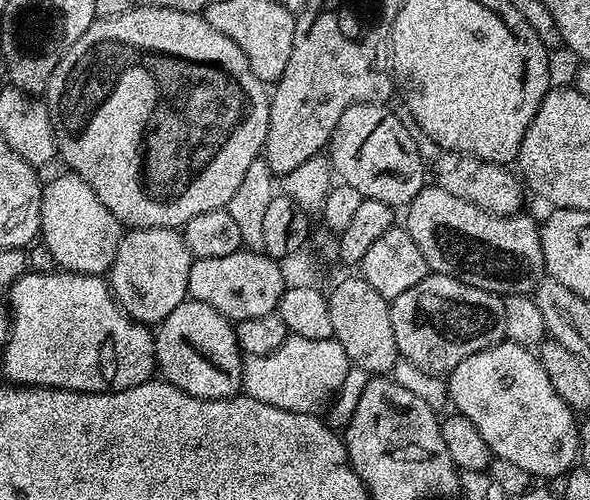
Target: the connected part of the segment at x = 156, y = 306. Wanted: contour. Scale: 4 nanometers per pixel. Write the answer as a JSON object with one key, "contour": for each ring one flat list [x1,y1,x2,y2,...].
{"contour":[[132,229,124,232,117,255,109,270,109,284,119,306,134,321,148,327,160,321,185,300,188,300,191,252,179,229]]}

